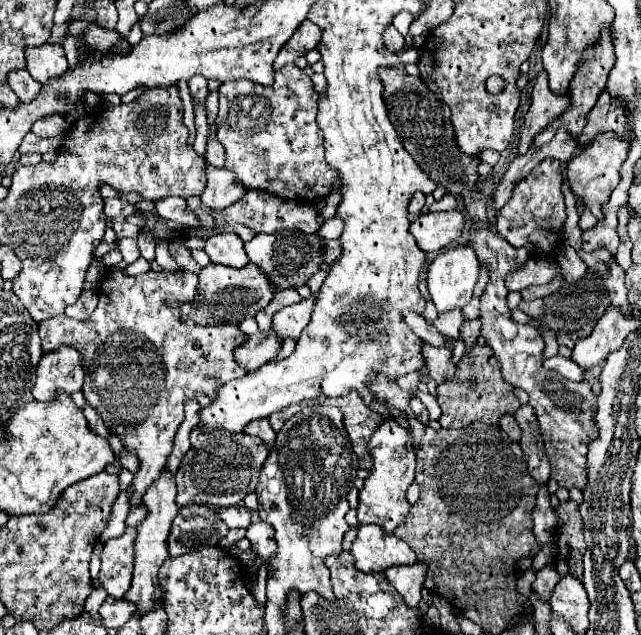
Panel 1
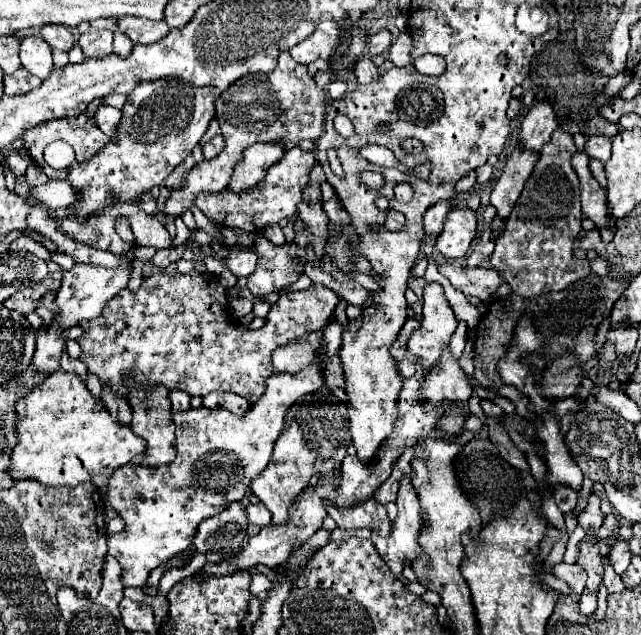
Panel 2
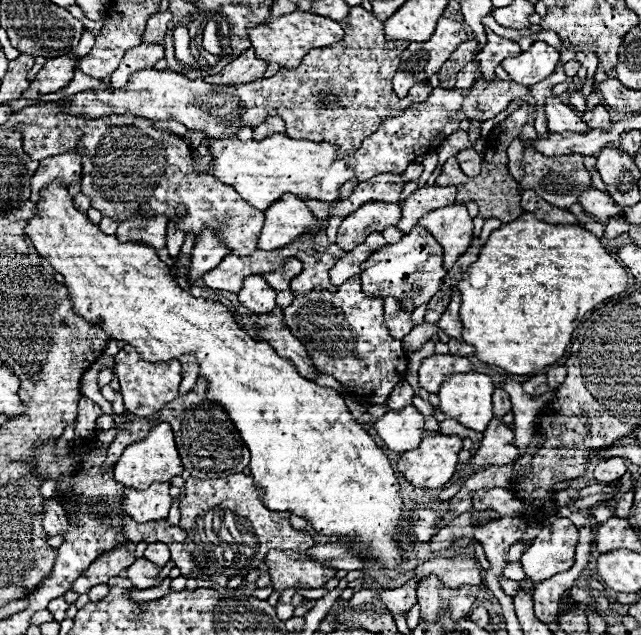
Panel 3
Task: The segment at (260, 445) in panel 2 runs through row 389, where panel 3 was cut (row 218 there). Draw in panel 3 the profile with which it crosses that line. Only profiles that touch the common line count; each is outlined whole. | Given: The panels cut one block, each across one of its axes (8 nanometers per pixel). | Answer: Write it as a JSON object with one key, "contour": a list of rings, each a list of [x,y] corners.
{"contour":[[[284,194],[278,202],[274,202],[264,212],[264,228],[258,238],[260,250],[276,250],[294,242],[300,234],[308,234],[310,230],[320,230],[324,222],[316,218],[302,198],[294,194]]]}

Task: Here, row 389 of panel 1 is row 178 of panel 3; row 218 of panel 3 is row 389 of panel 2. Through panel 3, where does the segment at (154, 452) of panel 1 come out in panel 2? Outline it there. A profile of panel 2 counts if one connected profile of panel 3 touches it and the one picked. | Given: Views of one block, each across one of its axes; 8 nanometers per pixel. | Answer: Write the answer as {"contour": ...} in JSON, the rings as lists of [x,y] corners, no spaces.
{"contour":[[[198,270],[188,274],[162,272],[144,278],[142,288],[136,294],[126,288],[116,298],[108,300],[96,320],[82,320],[80,328],[84,328],[84,334],[78,338],[82,348],[80,360],[86,364],[88,372],[96,374],[102,384],[108,384],[122,398],[126,398],[130,388],[164,384],[168,390],[184,390],[190,396],[206,396],[208,392],[234,392],[248,402],[256,402],[264,392],[264,380],[274,372],[272,352],[310,332],[322,330],[332,318],[338,300],[340,298],[330,288],[318,284],[312,284],[300,292],[284,292],[280,294],[278,302],[272,304],[266,324],[260,330],[248,330],[244,326],[230,324],[228,292],[220,284],[220,278]]]}

